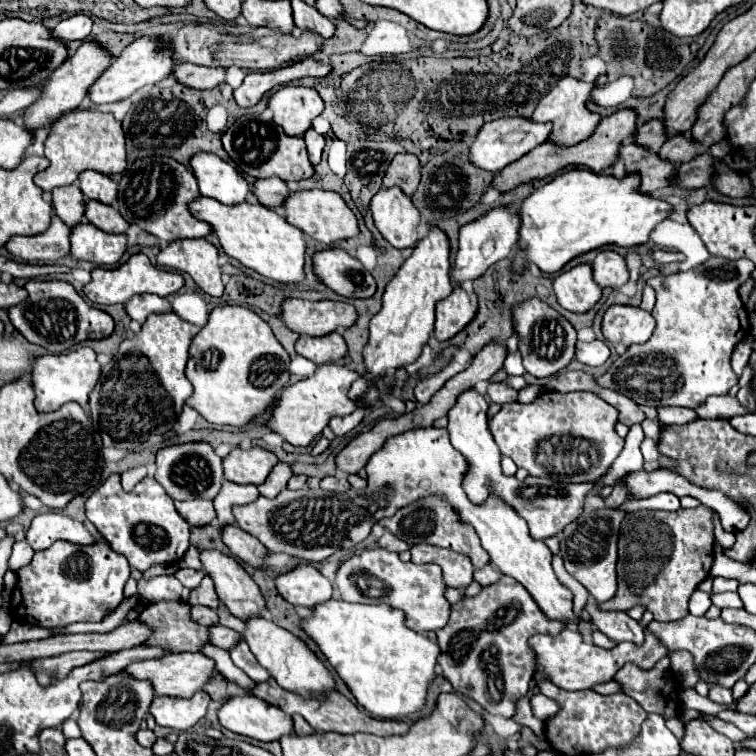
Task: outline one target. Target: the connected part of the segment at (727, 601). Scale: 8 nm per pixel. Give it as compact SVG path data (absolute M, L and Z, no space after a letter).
M722 592L722 594L710 594L710 600L718 608L742 608L742 600L738 592Z

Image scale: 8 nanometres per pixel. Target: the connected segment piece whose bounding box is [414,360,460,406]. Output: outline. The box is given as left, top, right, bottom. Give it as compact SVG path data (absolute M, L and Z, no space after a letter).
M450 362L446 368L442 368L438 374L430 376L430 378L424 378L424 380L418 380L416 388L414 388L414 396L416 396L416 404L422 406L426 404L442 386L446 380L450 380L456 372L460 372L460 364L458 362Z

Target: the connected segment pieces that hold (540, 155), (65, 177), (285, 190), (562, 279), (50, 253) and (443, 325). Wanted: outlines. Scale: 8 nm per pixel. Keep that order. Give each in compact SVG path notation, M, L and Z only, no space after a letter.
M622 108L622 110L616 110L614 114L606 116L600 120L596 132L582 140L580 144L574 144L574 146L560 146L560 144L554 144L552 140L546 140L542 146L530 150L526 156L522 156L520 160L516 160L514 164L506 166L502 172L496 174L494 178L494 188L498 188L500 192L508 192L512 190L514 186L522 184L522 182L528 182L532 178L544 178L544 176L550 176L566 166L586 166L594 172L602 172L610 166L614 166L614 162L618 160L618 152L622 148L622 144L630 138L634 138L634 132L638 130L638 112L632 110L632 108Z
M72 110L58 118L46 138L46 158L50 166L34 176L36 186L50 192L56 186L68 186L78 180L86 170L96 170L102 174L116 174L126 170L126 134L122 132L122 122L118 122L110 112L92 110Z
M266 178L266 180L256 180L252 194L260 200L264 206L282 206L286 196L290 196L290 188L284 180L280 178Z
M578 264L554 278L554 292L562 308L570 312L586 312L600 300L602 288L594 284L592 264Z
M58 216L52 218L52 224L46 232L38 236L14 236L4 246L12 256L22 258L26 262L46 262L58 260L68 254L70 226L66 226Z
M454 286L452 294L436 304L436 328L434 336L444 342L460 332L476 314L478 300L474 292L466 292L462 286Z

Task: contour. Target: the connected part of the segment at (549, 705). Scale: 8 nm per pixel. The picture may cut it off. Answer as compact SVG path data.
M540 692L530 698L530 706L532 706L534 718L538 718L538 720L546 720L548 716L552 716L552 714L558 712L558 704L556 704L554 700L546 698L546 696L540 694Z

